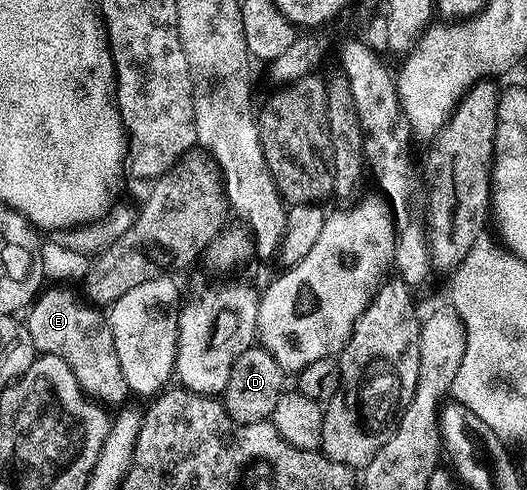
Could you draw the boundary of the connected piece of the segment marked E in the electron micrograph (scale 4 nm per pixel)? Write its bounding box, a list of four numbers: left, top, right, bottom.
[24,285,128,405]

